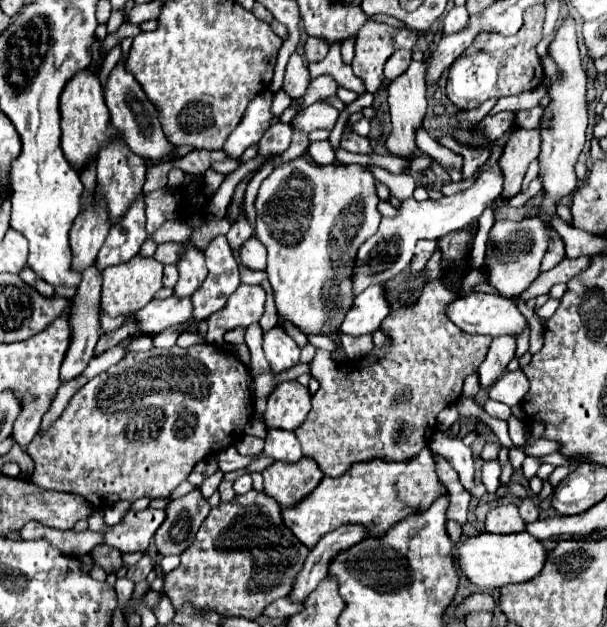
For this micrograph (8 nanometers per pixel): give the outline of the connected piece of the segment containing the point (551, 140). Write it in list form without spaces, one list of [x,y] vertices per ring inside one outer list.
[[[564,17],[558,25],[558,35],[554,43],[550,45],[548,53],[554,57],[558,69],[562,71],[562,79],[544,79],[544,87],[548,95],[552,97],[552,103],[546,107],[542,115],[542,151],[540,151],[540,183],[544,201],[540,205],[540,221],[552,223],[552,219],[558,215],[556,207],[566,197],[572,195],[578,187],[578,179],[574,173],[574,165],[578,161],[580,151],[586,143],[586,125],[588,125],[588,113],[586,113],[586,73],[580,65],[580,53],[576,45],[576,23],[572,17]]]

